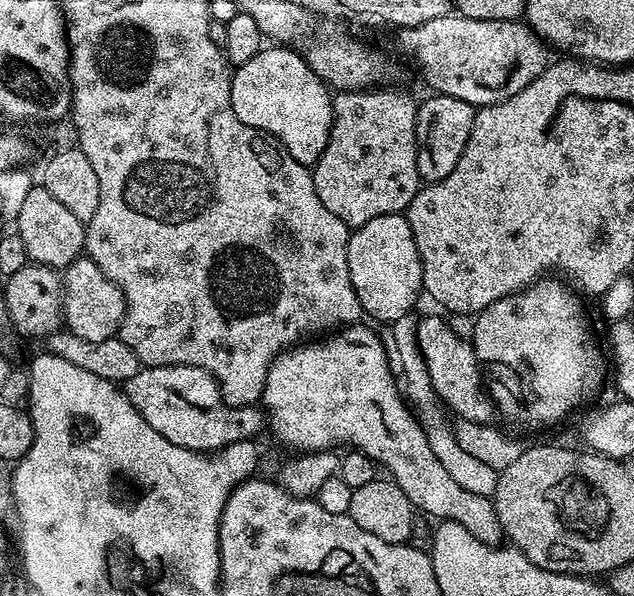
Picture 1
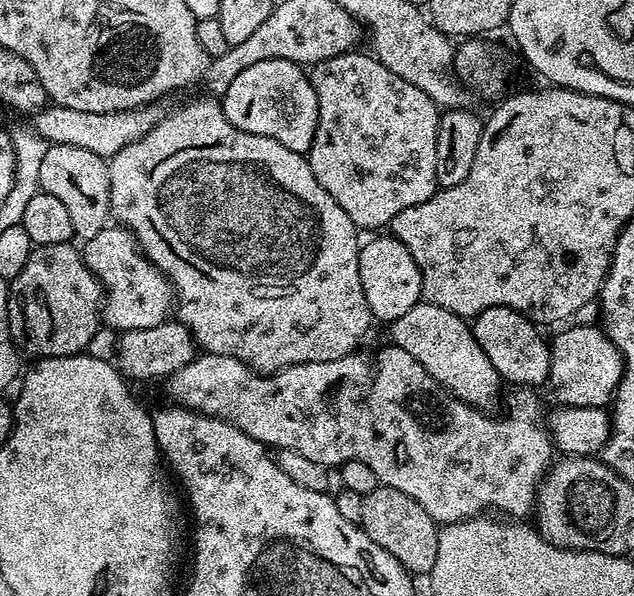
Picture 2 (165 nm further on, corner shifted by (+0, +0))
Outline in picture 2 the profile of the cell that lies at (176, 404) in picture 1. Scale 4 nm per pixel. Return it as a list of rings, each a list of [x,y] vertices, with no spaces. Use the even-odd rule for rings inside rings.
[[[395,346],[387,347],[377,354],[376,361],[373,364],[366,357],[360,356],[361,354],[353,354],[338,358],[334,362],[295,364],[271,374],[254,372],[242,362],[238,362],[238,358],[230,358],[213,352],[200,354],[189,364],[182,366],[173,376],[167,377],[168,396],[172,399],[169,401],[175,402],[181,408],[190,408],[194,412],[203,412],[206,416],[216,416],[219,420],[227,420],[235,428],[250,434],[250,438],[262,442],[269,449],[285,448],[288,452],[297,452],[302,459],[309,460],[312,464],[339,466],[351,460],[366,462],[366,466],[370,466],[370,470],[374,470],[374,474],[381,484],[390,486],[394,490],[402,490],[402,494],[410,494],[410,498],[419,502],[426,510],[426,514],[430,514],[430,518],[440,526],[468,520],[471,516],[487,513],[489,509],[493,513],[503,514],[508,518],[531,517],[536,506],[536,494],[540,490],[540,481],[544,479],[548,469],[554,463],[554,455],[552,456],[552,452],[554,453],[553,441],[549,429],[543,423],[542,425],[539,424],[540,415],[543,414],[544,408],[536,401],[536,396],[532,393],[535,391],[517,391],[520,393],[513,398],[512,405],[508,408],[508,416],[502,417],[501,420],[496,416],[488,417],[489,413],[487,411],[472,407],[471,404],[452,396],[434,377],[426,372],[426,367],[422,366],[413,355]]]

